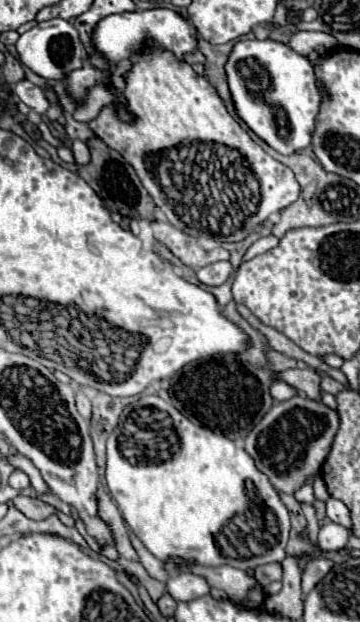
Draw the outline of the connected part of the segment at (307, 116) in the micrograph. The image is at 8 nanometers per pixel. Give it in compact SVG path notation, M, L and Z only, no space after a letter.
M243 39L235 43L225 71L235 109L257 137L281 155L293 155L311 147L321 95L307 57L271 39Z

